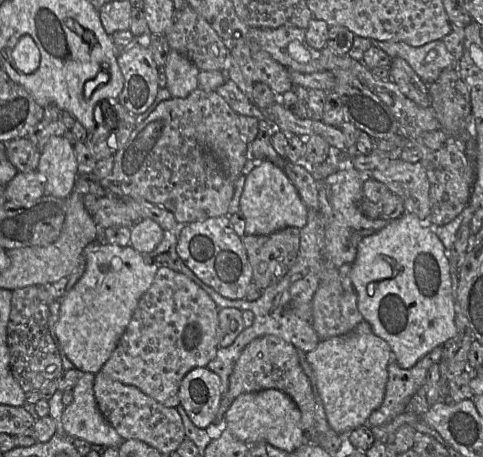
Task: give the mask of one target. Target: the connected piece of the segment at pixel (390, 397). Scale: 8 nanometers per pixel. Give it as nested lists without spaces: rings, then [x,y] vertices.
[[[438,346],[423,356],[412,368],[401,368],[394,354],[388,363],[388,381],[384,400],[379,408],[374,410],[366,426],[378,426],[391,421],[405,412],[411,398],[425,384],[430,367],[440,363],[443,358],[443,346]]]

